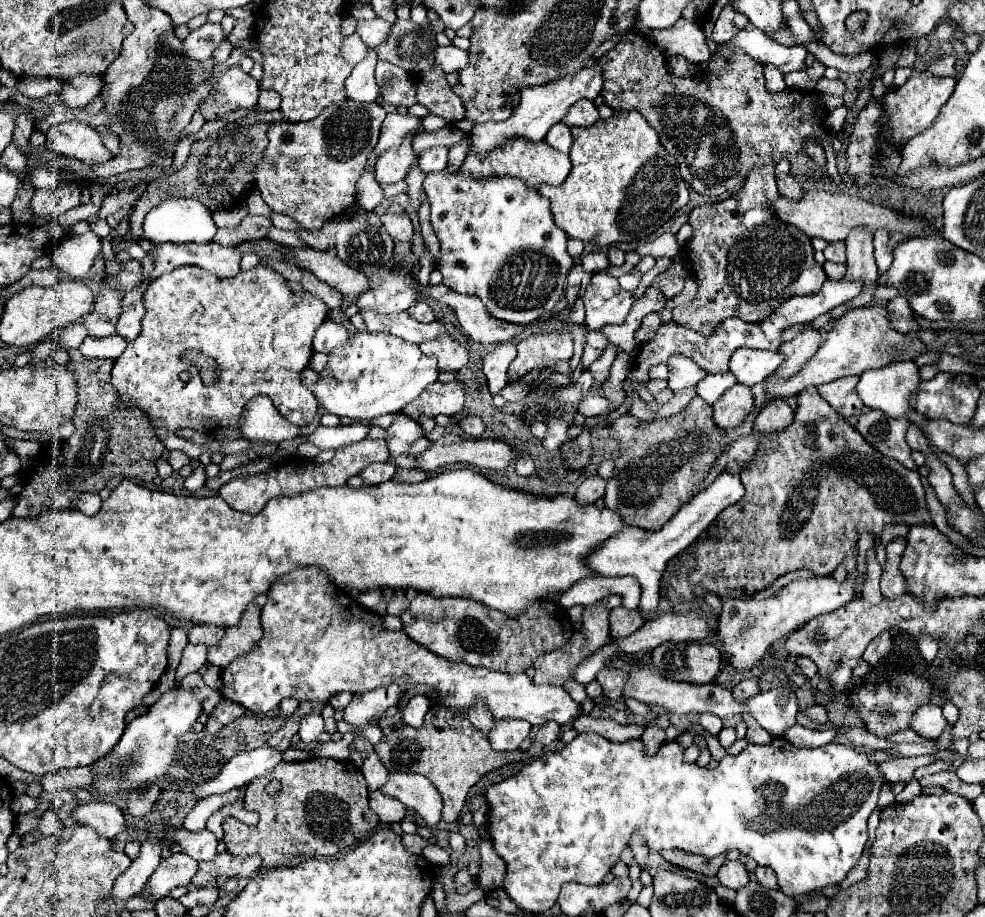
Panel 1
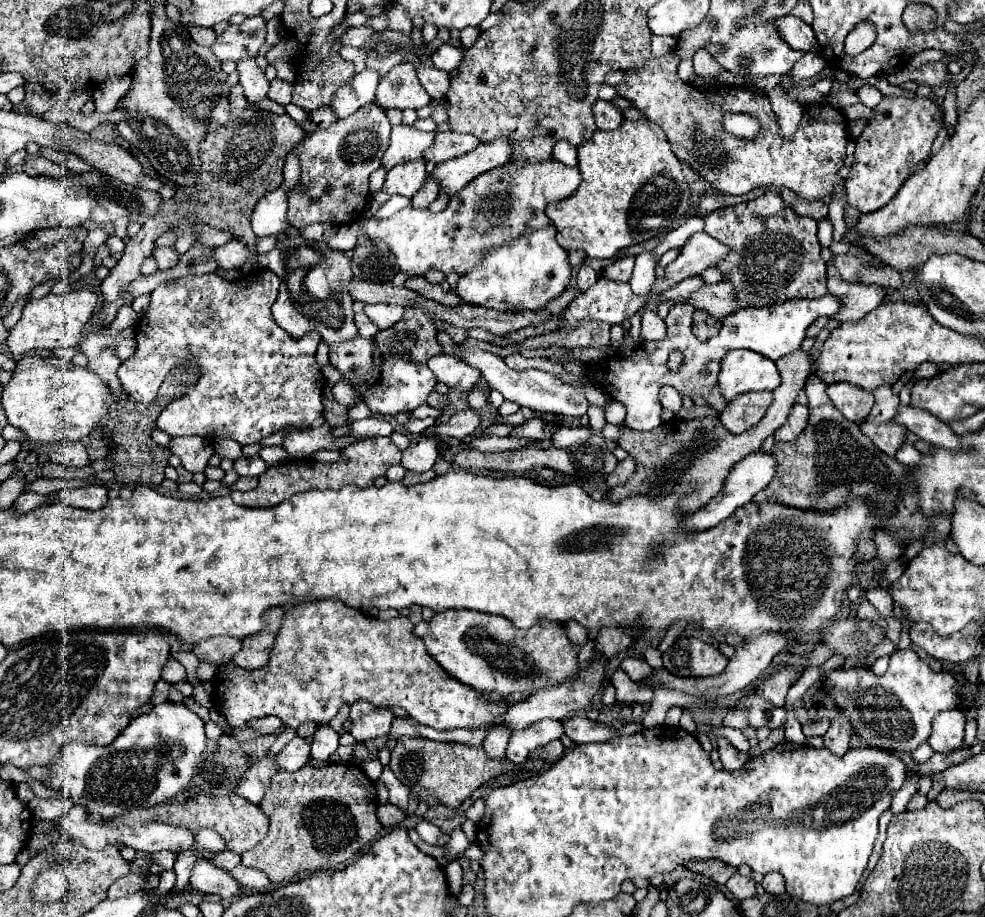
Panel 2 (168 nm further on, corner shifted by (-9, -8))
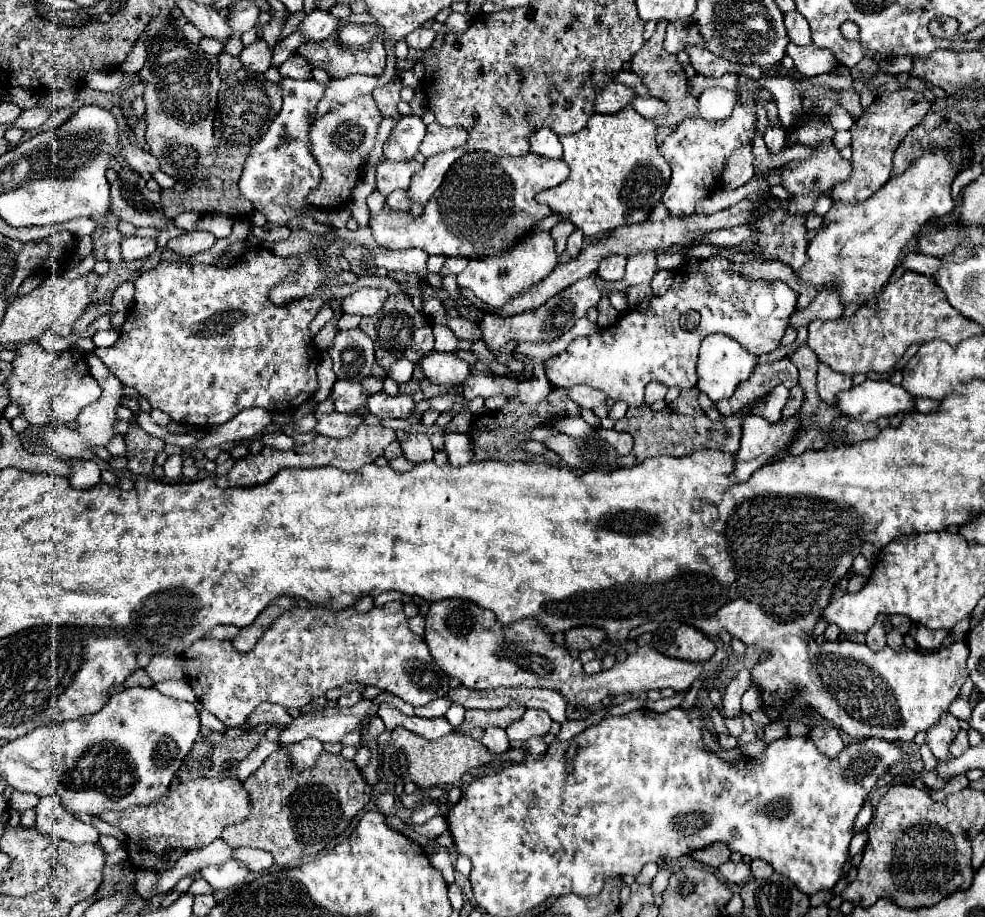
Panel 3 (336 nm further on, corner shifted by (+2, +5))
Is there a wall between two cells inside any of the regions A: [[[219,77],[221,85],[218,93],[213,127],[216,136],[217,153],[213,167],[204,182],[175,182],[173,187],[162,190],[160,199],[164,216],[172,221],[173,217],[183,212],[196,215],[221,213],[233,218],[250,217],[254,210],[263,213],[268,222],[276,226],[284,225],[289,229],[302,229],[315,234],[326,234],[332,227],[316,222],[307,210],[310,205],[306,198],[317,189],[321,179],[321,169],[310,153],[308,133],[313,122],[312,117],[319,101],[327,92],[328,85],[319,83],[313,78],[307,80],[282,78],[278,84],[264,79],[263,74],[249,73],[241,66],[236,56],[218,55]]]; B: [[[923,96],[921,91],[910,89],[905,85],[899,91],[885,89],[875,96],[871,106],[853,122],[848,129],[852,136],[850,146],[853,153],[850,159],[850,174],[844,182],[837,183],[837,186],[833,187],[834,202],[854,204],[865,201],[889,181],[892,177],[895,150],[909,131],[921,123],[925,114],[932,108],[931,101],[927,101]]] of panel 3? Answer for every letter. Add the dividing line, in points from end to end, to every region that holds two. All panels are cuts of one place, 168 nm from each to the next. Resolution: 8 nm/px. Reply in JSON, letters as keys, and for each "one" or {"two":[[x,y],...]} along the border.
{"A":{"two":[[278,84],[280,109],[265,134],[250,148],[237,183],[254,209]]},"B":"one"}

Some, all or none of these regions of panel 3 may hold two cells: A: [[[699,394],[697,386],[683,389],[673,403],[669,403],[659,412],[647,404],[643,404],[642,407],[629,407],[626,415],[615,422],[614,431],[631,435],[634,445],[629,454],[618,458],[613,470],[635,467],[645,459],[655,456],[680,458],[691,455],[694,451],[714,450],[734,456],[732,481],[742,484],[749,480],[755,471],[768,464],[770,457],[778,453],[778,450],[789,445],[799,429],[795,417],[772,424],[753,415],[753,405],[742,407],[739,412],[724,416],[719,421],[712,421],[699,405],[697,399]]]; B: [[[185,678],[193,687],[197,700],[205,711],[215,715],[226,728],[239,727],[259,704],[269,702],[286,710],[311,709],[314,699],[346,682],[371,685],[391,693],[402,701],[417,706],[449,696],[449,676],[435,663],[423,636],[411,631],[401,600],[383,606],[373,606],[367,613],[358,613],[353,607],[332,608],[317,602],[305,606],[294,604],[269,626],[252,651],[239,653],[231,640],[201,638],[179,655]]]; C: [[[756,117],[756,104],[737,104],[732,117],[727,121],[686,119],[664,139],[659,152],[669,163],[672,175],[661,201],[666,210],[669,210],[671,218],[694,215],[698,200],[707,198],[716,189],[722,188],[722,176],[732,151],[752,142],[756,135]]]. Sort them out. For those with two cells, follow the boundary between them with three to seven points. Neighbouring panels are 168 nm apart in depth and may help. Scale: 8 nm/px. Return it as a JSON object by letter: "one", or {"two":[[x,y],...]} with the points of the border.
{"A":{"two":[[752,414],[748,414],[741,422],[739,446],[733,455]]},"B":"one","C":"one"}

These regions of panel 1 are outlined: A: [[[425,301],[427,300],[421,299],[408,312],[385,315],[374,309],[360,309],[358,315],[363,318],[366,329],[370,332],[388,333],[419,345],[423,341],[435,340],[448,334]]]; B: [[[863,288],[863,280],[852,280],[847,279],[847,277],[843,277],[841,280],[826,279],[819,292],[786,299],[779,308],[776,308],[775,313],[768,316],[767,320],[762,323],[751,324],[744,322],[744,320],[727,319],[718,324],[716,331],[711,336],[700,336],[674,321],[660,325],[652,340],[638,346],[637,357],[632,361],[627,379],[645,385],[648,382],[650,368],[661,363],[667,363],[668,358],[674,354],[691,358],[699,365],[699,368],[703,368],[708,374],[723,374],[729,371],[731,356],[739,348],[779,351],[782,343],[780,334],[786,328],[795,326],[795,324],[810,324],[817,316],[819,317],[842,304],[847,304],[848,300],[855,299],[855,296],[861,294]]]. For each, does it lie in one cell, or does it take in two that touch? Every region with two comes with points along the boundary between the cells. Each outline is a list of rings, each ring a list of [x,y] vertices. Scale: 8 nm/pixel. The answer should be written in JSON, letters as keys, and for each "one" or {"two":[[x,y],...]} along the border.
{"A":{"two":[[407,312],[418,321],[425,323],[438,319]]},"B":"one"}

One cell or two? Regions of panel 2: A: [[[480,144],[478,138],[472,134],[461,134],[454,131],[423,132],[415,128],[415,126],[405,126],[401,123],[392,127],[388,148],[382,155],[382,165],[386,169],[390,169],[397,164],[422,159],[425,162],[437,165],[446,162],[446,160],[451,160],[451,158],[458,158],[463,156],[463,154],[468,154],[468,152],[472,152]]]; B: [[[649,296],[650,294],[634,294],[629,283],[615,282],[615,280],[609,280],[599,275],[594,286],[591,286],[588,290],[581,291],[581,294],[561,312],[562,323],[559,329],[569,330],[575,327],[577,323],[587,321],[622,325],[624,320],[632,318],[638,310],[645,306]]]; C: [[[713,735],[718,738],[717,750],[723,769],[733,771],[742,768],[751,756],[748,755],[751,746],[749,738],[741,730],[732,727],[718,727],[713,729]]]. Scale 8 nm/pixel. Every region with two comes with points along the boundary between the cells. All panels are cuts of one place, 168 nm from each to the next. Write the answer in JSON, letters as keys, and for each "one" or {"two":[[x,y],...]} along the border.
{"A":{"two":[[435,133],[433,141],[422,153],[423,158]]},"B":"one","C":{"two":[[718,738],[720,736],[725,737],[738,750],[747,752]]}}

